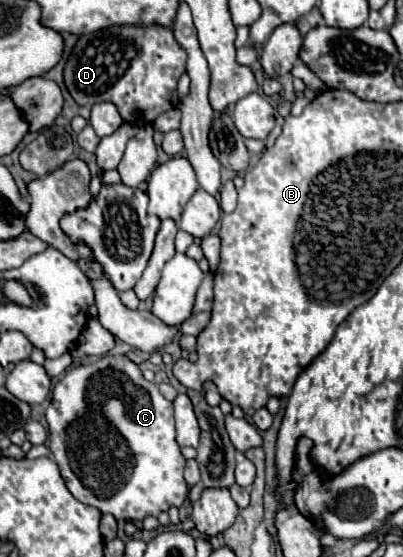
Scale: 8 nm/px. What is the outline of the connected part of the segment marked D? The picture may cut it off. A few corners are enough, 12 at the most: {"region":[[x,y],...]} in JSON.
{"region":[[165,26],[79,36],[65,86],[129,124],[177,108],[185,50]]}

